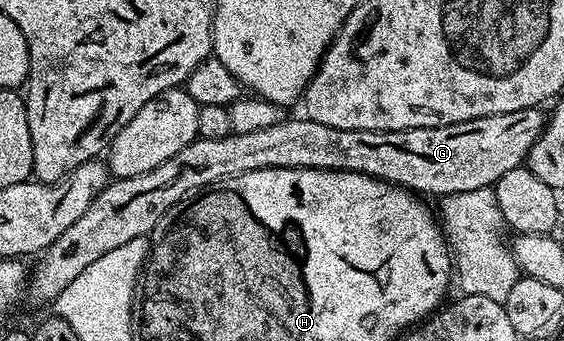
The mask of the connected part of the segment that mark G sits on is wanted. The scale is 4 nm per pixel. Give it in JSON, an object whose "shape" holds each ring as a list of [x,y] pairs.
{"shape":[[[536,107],[533,109],[526,109],[525,111],[509,111],[501,115],[485,115],[477,119],[469,119],[465,123],[457,123],[456,125],[446,125],[445,127],[429,127],[428,129],[406,129],[405,131],[385,131],[378,133],[377,131],[341,131],[341,127],[325,127],[325,123],[317,123],[316,121],[309,121],[302,116],[278,121],[273,127],[263,127],[261,131],[249,131],[248,133],[233,133],[228,137],[221,139],[205,139],[199,137],[193,143],[189,143],[185,147],[181,147],[181,151],[177,151],[177,155],[173,155],[173,159],[165,159],[165,163],[161,163],[161,167],[153,167],[153,171],[145,171],[145,175],[133,175],[132,177],[120,177],[112,180],[106,185],[102,191],[97,195],[97,199],[93,199],[93,203],[89,205],[89,211],[85,211],[85,215],[81,215],[81,219],[77,219],[77,223],[73,223],[73,227],[69,227],[69,231],[65,231],[65,235],[58,237],[48,249],[43,250],[39,261],[29,273],[29,297],[35,301],[47,301],[53,303],[57,299],[57,295],[61,295],[61,291],[65,291],[65,287],[69,287],[69,283],[73,283],[73,279],[77,279],[77,275],[81,275],[81,271],[85,271],[85,267],[89,267],[89,263],[94,263],[95,260],[101,259],[101,255],[105,255],[105,251],[113,251],[116,247],[122,247],[125,243],[129,243],[129,239],[137,239],[138,237],[147,237],[155,229],[155,225],[165,215],[167,209],[172,209],[175,204],[183,197],[188,197],[190,193],[197,193],[204,189],[207,185],[215,185],[219,181],[224,181],[230,177],[236,177],[242,173],[249,171],[257,171],[258,169],[336,169],[337,171],[349,171],[350,173],[368,173],[371,177],[376,177],[378,181],[389,181],[392,185],[402,185],[404,189],[414,191],[419,195],[427,195],[423,193],[439,193],[438,195],[446,195],[449,193],[460,193],[461,191],[477,191],[478,189],[485,189],[494,186],[495,182],[501,179],[501,175],[505,175],[505,171],[513,171],[520,168],[526,162],[529,151],[537,143],[537,139],[543,133],[543,129],[547,126],[548,114],[542,113],[542,108]]]}

